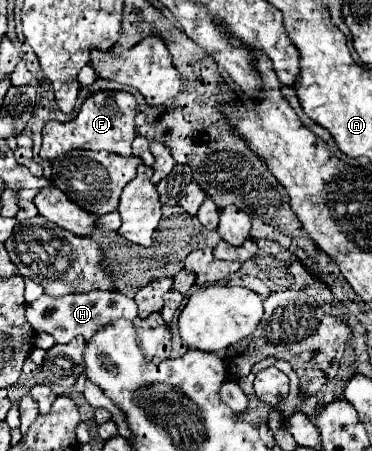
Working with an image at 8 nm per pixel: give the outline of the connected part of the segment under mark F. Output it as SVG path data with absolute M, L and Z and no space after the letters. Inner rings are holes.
M94 91L90 93L76 119L68 123L60 121L48 121L42 131L42 147L40 157L44 159L56 159L70 149L92 149L92 151L110 151L118 155L132 155L132 141L136 137L134 117L136 117L136 99L128 91Z

